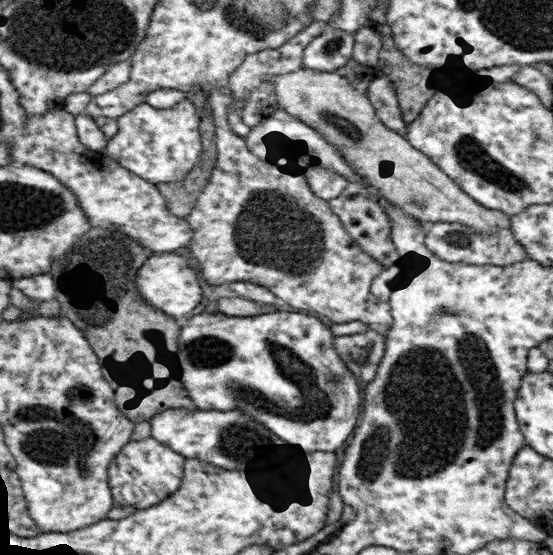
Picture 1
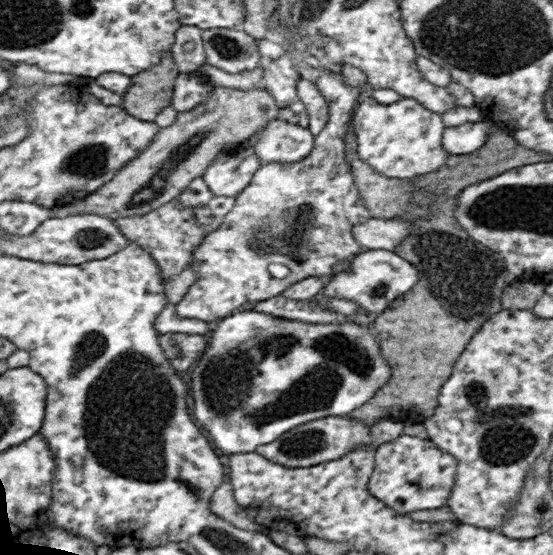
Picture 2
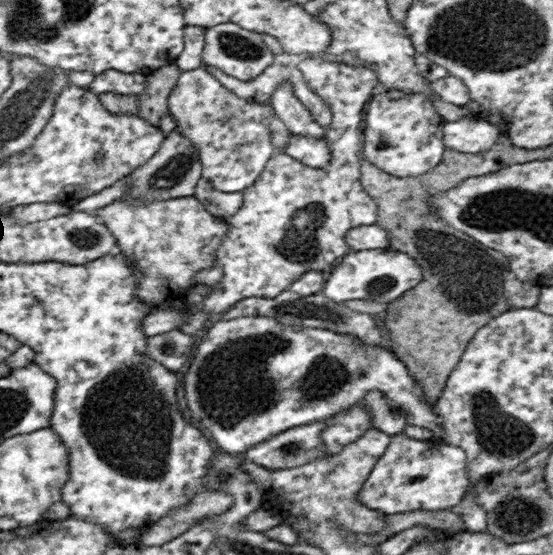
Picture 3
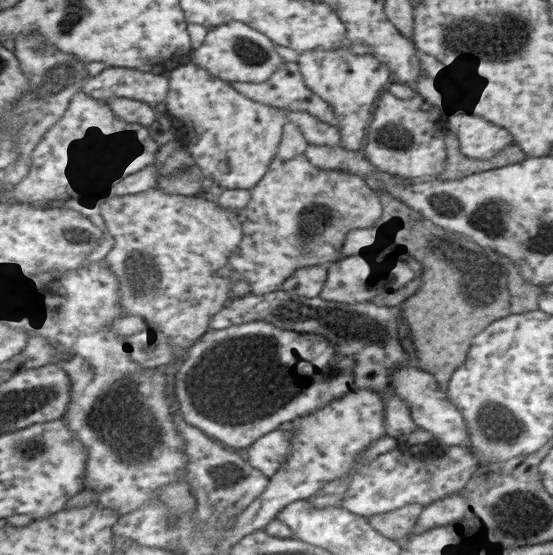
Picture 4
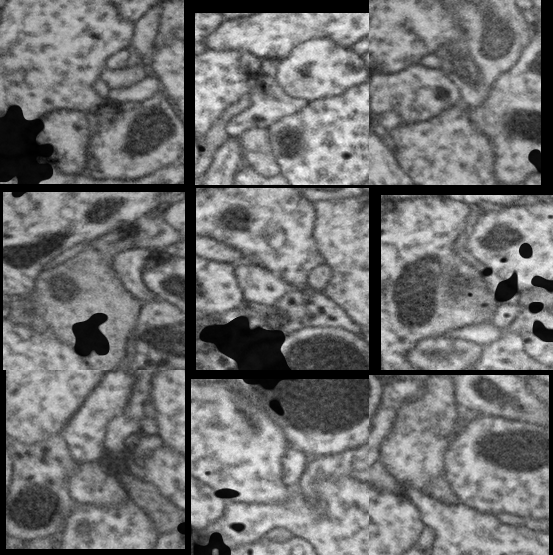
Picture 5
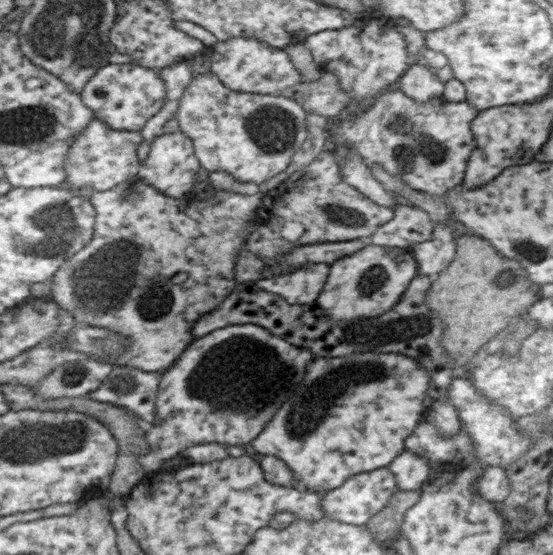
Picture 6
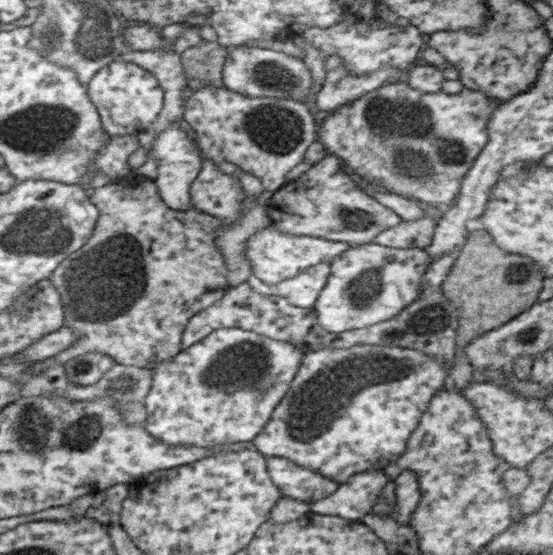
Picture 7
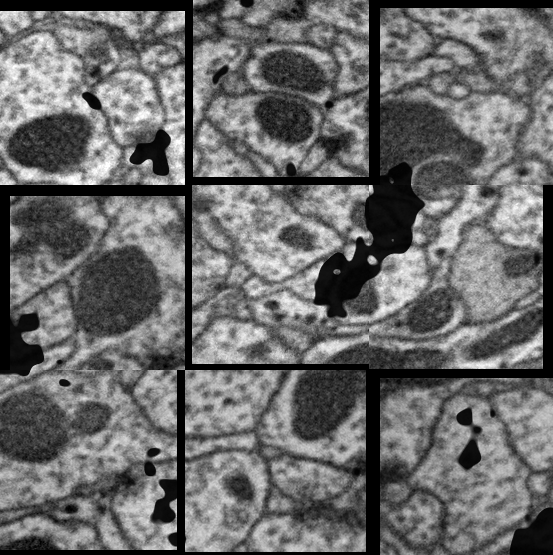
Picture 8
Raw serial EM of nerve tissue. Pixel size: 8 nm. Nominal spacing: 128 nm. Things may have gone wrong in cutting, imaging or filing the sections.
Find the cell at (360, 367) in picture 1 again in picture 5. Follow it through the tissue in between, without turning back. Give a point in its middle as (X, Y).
(437, 357)

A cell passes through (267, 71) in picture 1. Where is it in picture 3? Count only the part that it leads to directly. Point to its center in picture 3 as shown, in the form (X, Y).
(295, 117)

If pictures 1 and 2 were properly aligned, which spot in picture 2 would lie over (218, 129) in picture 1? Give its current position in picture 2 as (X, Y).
(334, 129)

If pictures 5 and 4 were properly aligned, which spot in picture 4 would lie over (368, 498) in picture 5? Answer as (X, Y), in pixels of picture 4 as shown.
(190, 490)

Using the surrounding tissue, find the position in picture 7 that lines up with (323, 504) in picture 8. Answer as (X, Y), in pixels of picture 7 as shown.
(326, 508)

